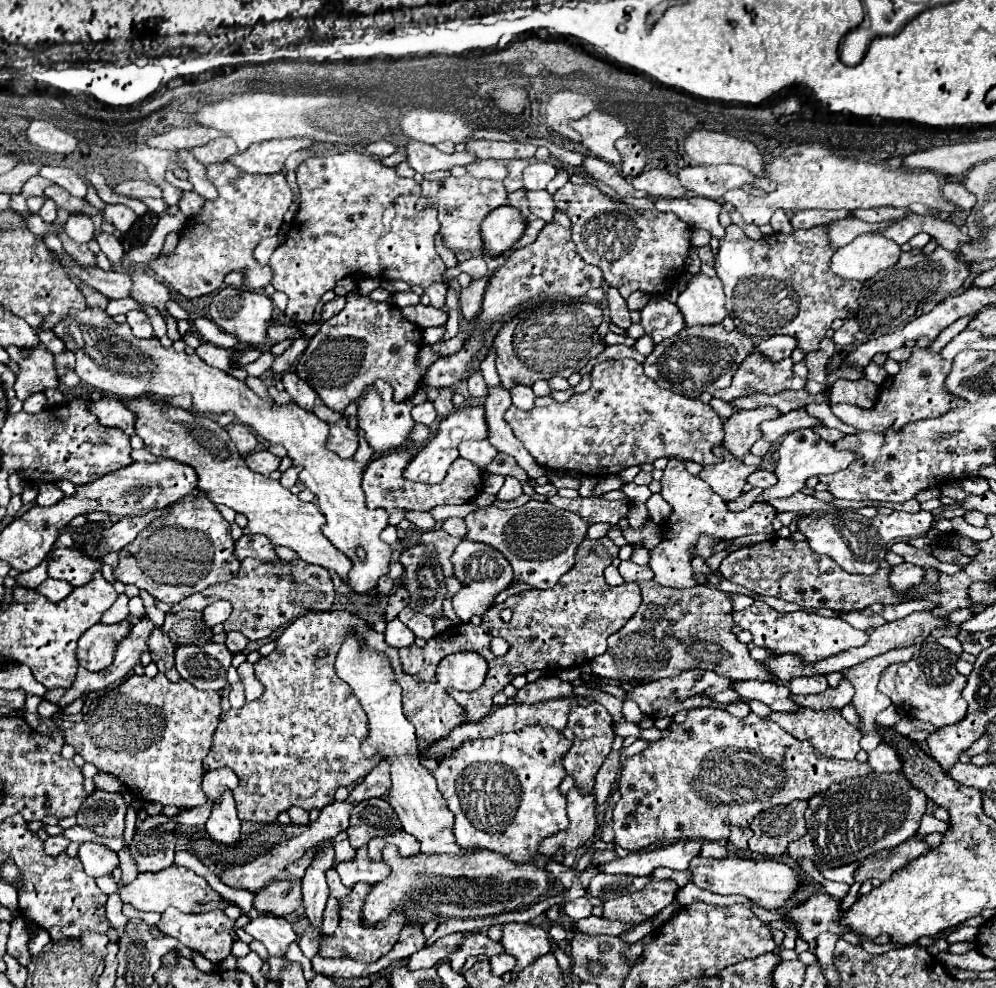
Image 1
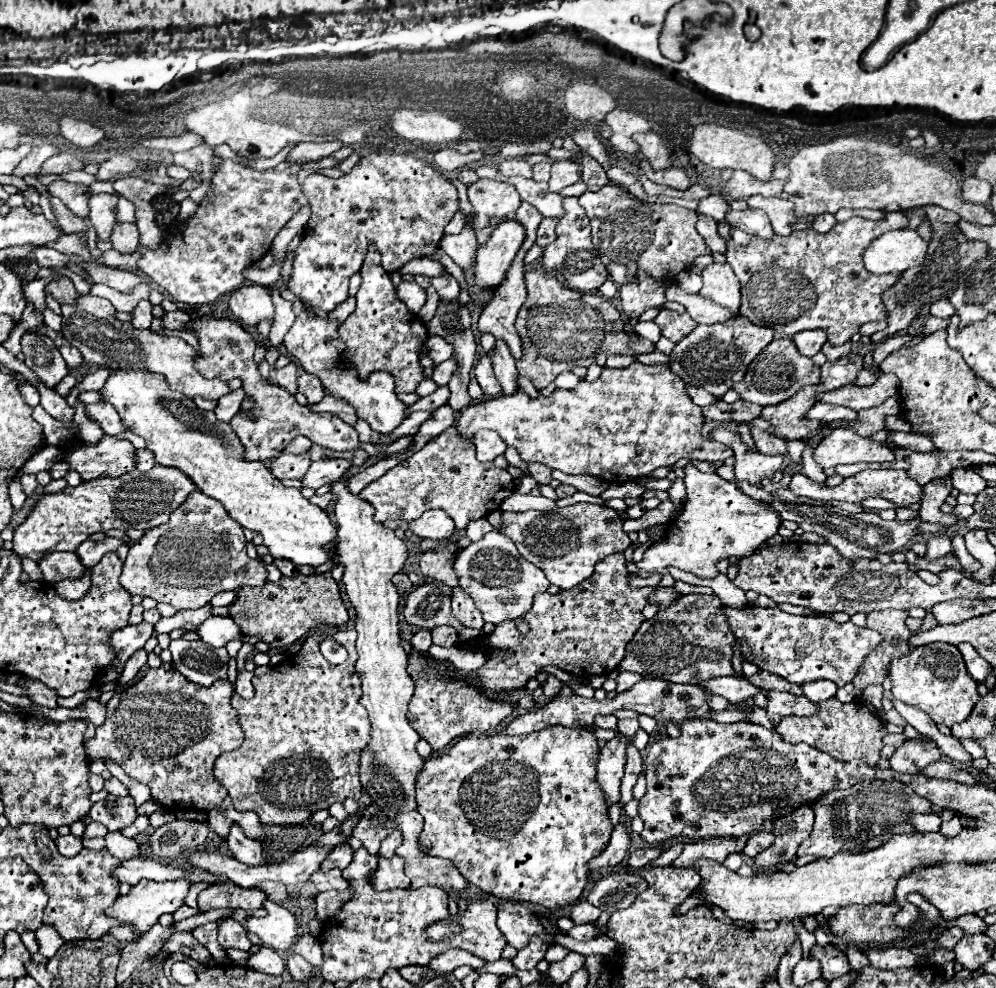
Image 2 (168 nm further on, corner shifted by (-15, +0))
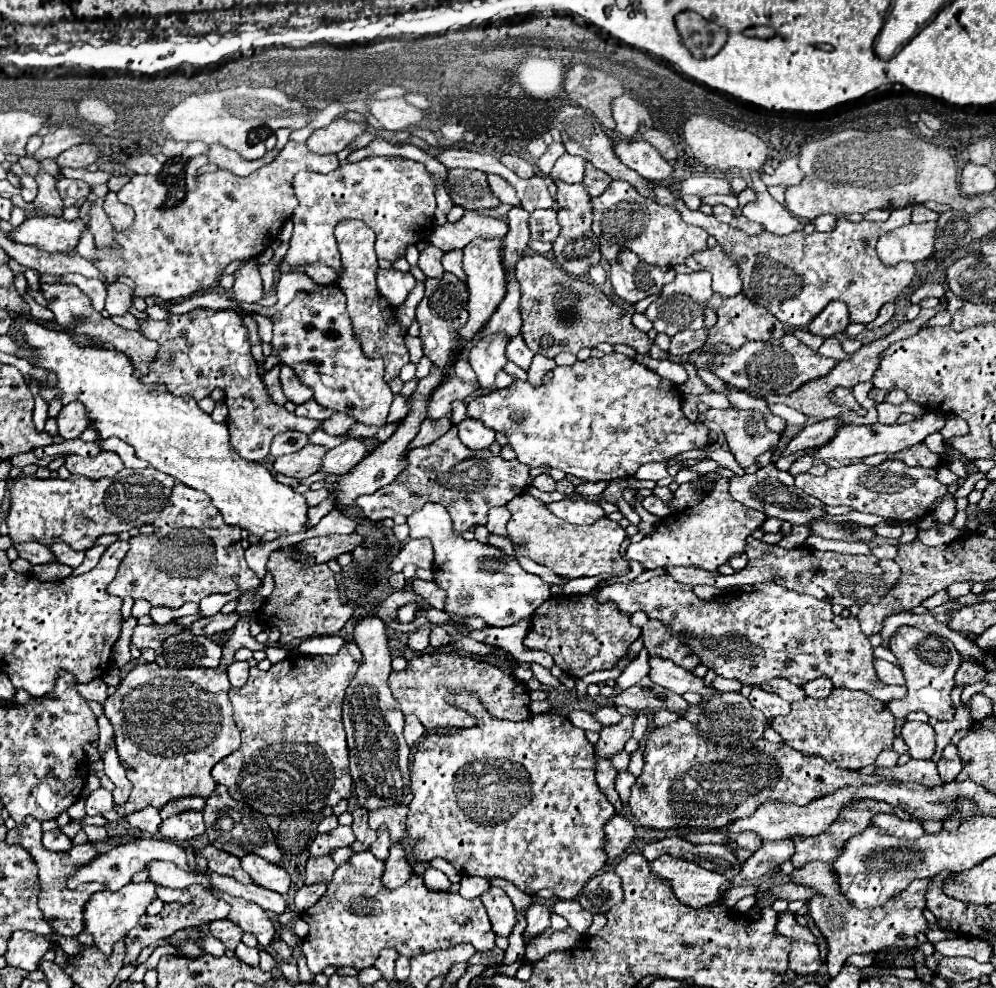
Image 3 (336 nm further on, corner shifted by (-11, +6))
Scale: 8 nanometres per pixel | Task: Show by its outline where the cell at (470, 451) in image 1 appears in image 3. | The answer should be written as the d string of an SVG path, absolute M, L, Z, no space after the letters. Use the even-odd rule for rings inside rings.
M466 418L458 424L458 436L470 450L484 450L490 448L490 444L496 440L496 432L488 430L480 420Z

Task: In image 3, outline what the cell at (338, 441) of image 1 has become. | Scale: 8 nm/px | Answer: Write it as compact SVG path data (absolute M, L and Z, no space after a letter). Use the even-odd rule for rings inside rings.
M194 308L186 314L172 314L162 322L146 320L140 322L140 326L144 336L160 344L160 352L142 382L162 382L172 394L188 396L194 400L202 400L214 388L222 388L226 392L226 404L230 408L230 416L226 420L230 430L230 446L242 458L262 462L268 456L270 442L276 434L298 430L310 436L316 428L322 428L322 420L300 418L270 398L258 372L258 364L250 352L248 328L236 310Z

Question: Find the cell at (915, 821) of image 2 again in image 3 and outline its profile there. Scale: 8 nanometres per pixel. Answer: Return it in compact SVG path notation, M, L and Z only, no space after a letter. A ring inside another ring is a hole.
M880 814L872 818L872 824L878 826L880 830L896 836L896 838L904 838L904 840L916 840L920 836L924 836L924 828L920 820L902 820L896 814Z

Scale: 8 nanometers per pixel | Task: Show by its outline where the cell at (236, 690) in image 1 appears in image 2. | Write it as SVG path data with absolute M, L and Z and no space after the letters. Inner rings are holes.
M240 670L238 672L238 678L236 678L236 694L240 694L242 698L252 698L252 692L254 692L254 688L252 688L252 672L248 672L248 670Z

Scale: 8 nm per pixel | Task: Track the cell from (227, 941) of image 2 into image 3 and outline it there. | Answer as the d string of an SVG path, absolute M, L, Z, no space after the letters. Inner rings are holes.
M216 920L216 922L212 922L210 924L210 934L214 938L218 938L230 950L234 950L238 946L240 938L242 938L242 930L236 924L232 924L230 920Z

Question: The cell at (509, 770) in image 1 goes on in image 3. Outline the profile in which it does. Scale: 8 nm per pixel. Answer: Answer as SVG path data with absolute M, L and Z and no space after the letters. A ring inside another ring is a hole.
M456 694L448 698L450 704L460 704L460 708L476 714L480 720L476 726L466 728L466 730L456 730L448 734L426 734L414 752L414 760L410 766L410 788L412 788L412 802L408 804L408 822L406 822L406 832L412 840L412 858L414 862L430 862L434 858L444 858L448 860L460 874L470 874L470 876L484 876L484 878L504 878L512 882L518 890L526 894L534 894L542 888L550 888L556 898L572 900L578 896L578 892L586 886L586 882L606 864L606 854L602 850L602 840L604 840L604 822L612 818L614 806L608 802L608 798L602 794L598 782L596 782L596 756L594 756L594 746L588 742L586 732L576 728L566 716L558 714L536 714L526 718L524 722L504 722L498 718L492 718L484 712L480 702L470 696L470 694Z

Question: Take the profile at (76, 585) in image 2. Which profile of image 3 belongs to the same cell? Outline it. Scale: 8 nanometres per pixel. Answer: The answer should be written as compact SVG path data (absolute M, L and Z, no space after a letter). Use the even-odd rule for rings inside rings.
M92 546L92 550L88 550L88 552L86 552L84 562L82 562L78 568L74 568L72 576L78 576L78 574L84 574L84 572L92 570L92 568L98 564L98 560L100 560L100 556L102 556L102 552L104 552L104 550L106 550L106 546Z

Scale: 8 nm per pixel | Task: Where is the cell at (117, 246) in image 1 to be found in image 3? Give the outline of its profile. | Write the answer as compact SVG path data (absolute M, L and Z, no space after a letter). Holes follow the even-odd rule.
M108 192L106 198L104 198L104 210L106 214L110 216L110 222L114 226L116 232L126 232L132 222L134 222L134 214L132 214L132 208L122 204L116 196L116 192Z

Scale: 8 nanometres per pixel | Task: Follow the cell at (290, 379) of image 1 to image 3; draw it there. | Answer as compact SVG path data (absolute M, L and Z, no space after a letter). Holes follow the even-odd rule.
M282 364L280 382L282 382L286 398L292 400L294 404L302 404L312 398L312 390L308 390L308 386L304 386L304 382L300 382L300 378L296 378L296 372L290 366Z

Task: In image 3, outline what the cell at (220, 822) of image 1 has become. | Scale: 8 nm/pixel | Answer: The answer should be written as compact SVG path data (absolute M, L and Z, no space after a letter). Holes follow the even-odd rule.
M250 852L240 860L240 864L244 872L248 872L256 884L276 890L280 894L286 894L290 890L290 876L278 864L272 864L260 858L258 854L250 854Z

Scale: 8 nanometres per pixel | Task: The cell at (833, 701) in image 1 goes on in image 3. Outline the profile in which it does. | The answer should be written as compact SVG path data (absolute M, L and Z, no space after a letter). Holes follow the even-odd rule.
M752 688L748 700L752 702L752 706L754 706L756 710L764 712L764 716L766 716L768 720L772 720L772 718L778 716L778 714L784 716L784 714L788 714L788 710L790 710L790 704L788 704L788 702L784 702L780 696L772 694L772 692L766 692L766 690L762 690L762 688Z

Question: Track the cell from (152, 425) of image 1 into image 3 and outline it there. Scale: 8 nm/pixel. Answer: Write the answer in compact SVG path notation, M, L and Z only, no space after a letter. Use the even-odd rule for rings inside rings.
M20 318L20 328L26 334L26 342L30 348L36 350L36 360L32 360L34 370L28 374L30 380L36 380L42 384L40 396L50 402L56 394L62 394L62 402L74 402L80 400L90 418L94 420L94 428L100 432L100 438L110 438L118 436L124 442L132 444L136 448L136 456L150 462L152 468L166 472L174 476L178 482L202 490L212 498L212 504L220 510L224 516L226 524L240 526L242 530L248 530L248 534L256 534L262 538L266 532L276 532L278 536L282 534L300 534L310 530L308 526L308 504L302 494L298 494L294 488L280 484L272 472L260 464L260 462L248 462L240 458L230 446L228 446L228 426L226 422L214 422L210 414L198 408L198 404L190 398L174 398L164 390L164 386L148 386L144 384L136 370L132 360L116 350L104 350L104 348L92 348L92 346L78 346L72 338L68 338L66 332L54 332L38 322L24 320ZM46 372L56 372L58 374L58 384L54 388L46 386Z

